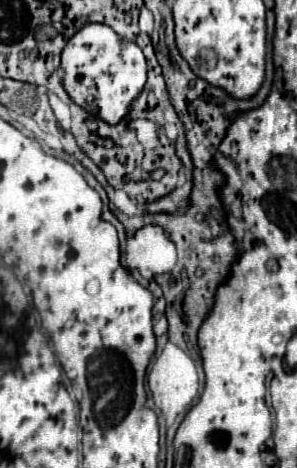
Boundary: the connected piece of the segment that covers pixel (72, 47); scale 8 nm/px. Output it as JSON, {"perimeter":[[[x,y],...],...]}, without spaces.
{"perimeter":[[[101,23],[85,25],[67,41],[61,53],[61,67],[65,69],[63,87],[67,89],[69,97],[79,107],[107,123],[119,123],[129,113],[131,101],[139,95],[147,79],[147,63],[143,51]]]}

